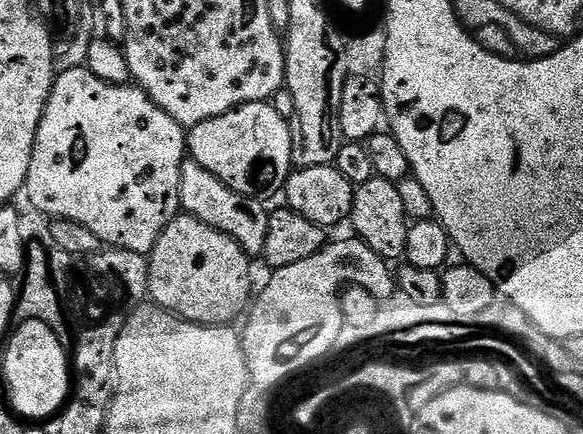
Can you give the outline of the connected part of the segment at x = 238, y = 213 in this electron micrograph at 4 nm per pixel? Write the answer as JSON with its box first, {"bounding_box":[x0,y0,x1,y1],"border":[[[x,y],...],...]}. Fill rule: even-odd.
{"bounding_box":[180,161,270,257],"border":[[[185,161],[180,178],[180,205],[183,214],[192,215],[198,221],[226,233],[226,237],[234,237],[234,241],[238,241],[238,245],[242,245],[250,257],[263,256],[270,211],[264,208],[265,204],[261,200],[251,199],[230,189],[218,181],[214,173],[206,173],[202,165]]]}

